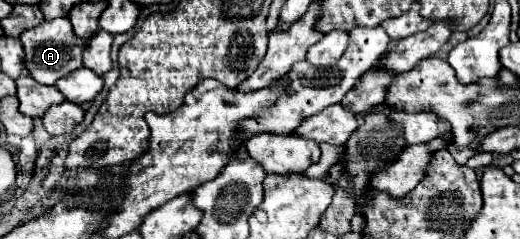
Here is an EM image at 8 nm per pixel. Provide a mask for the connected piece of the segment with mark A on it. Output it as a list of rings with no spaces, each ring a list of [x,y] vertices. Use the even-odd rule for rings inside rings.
[[[57,18],[51,22],[43,20],[39,26],[25,30],[19,40],[25,46],[25,66],[31,74],[31,78],[39,84],[55,84],[59,78],[63,78],[69,72],[79,70],[83,66],[81,54],[87,44],[81,38],[75,38],[69,18]]]

